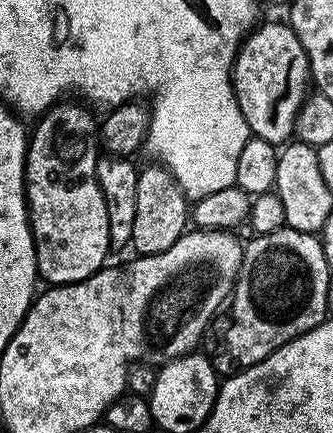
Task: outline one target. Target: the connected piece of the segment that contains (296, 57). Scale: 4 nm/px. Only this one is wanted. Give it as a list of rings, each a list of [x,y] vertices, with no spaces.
[[[285,22],[266,23],[254,28],[245,36],[244,42],[238,48],[238,60],[234,63],[234,92],[240,113],[244,113],[244,121],[248,125],[251,136],[273,145],[282,145],[295,134],[297,117],[303,103],[308,98],[310,78],[310,62],[304,45],[300,45],[300,37]]]

